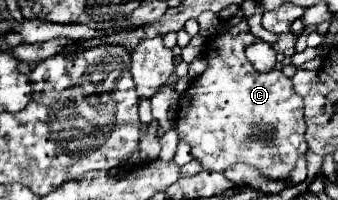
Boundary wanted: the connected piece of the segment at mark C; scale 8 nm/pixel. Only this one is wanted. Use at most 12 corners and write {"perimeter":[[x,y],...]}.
{"perimeter":[[241,18],[205,46],[175,130],[205,170],[285,180],[303,100]]}

